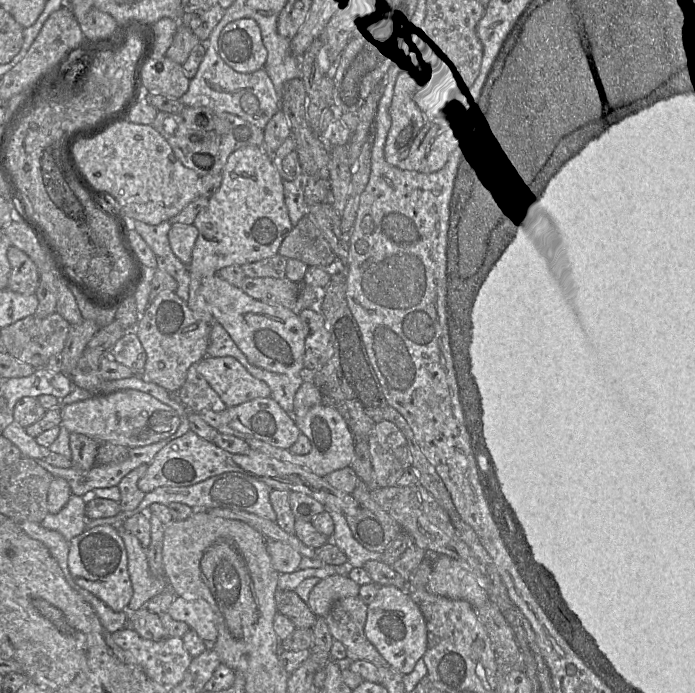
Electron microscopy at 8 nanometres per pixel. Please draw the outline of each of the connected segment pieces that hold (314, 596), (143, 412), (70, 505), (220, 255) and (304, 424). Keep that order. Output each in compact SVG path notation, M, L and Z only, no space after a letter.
M332 575L321 579L312 588L308 607L317 617L325 618L335 602L358 596L359 590L360 586L347 575Z
M134 389L95 395L87 400L62 406L61 418L60 426L64 426L69 433L83 434L99 443L111 442L130 449L170 437L181 423L179 415L170 406Z
M72 494L65 507L57 514L48 513L41 523L49 530L57 531L70 542L88 527L86 503L89 497Z
M245 146L228 157L222 171L219 189L209 198L208 205L195 217L193 225L198 229L198 237L188 265L190 273L189 298L187 305L195 317L211 325L213 315L201 294L202 279L218 274L218 271L231 265L242 266L270 258L278 254L279 247L293 228L284 198L283 178L272 162L272 154L263 147Z
M322 403L314 406L302 417L294 416L294 421L300 432L310 441L312 449L306 455L297 455L287 449L274 447L257 439L247 439L246 443L253 450L283 462L289 462L308 469L312 473L325 477L333 471L351 465L355 454L355 438L341 414L332 406Z

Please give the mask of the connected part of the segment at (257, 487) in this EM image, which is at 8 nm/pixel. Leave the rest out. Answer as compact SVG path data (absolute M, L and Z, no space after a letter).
M232 471L208 478L205 481L188 487L159 487L145 494L144 499L139 506L131 511L122 513L117 518L119 528L124 521L137 513L150 511L149 507L153 503L160 503L168 506L177 502L185 504L193 511L206 511L214 508L227 508L232 510L245 511L255 514L263 519L276 522L276 514L270 503L271 488L265 483L244 474L242 472Z

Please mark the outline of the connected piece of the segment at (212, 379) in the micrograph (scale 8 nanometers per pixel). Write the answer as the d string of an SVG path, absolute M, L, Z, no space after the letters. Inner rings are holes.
M205 357L197 363L197 371L227 407L271 396L269 386L253 377L234 357Z

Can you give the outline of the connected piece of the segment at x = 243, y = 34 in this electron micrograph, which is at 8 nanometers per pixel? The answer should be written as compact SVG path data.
M251 18L232 21L222 29L218 38L218 53L228 66L240 73L264 68L268 55L261 30Z

